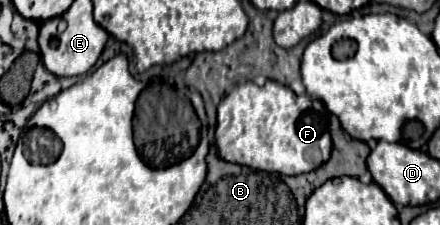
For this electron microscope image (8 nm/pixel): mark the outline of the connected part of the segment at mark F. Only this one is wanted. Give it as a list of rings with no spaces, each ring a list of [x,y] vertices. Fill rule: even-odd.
[[[269,79],[265,85],[239,83],[221,99],[215,135],[221,159],[267,173],[309,173],[331,155],[329,111],[325,105],[309,95],[295,95],[289,87]]]

